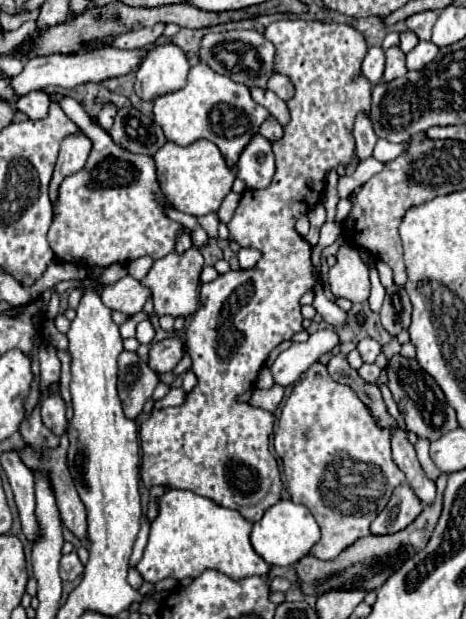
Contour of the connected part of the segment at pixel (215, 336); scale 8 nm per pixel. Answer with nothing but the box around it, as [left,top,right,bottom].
[139,18,371,524]

